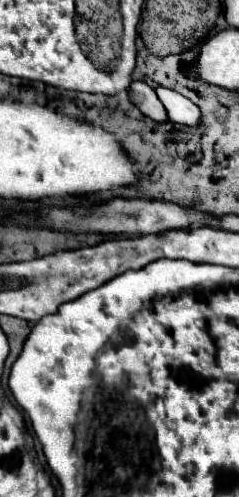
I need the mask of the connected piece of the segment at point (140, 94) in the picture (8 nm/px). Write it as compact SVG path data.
M132 82L130 86L130 100L138 106L138 110L152 118L154 122L170 122L164 104L160 102L160 98L156 96L154 88L146 86L144 82Z

